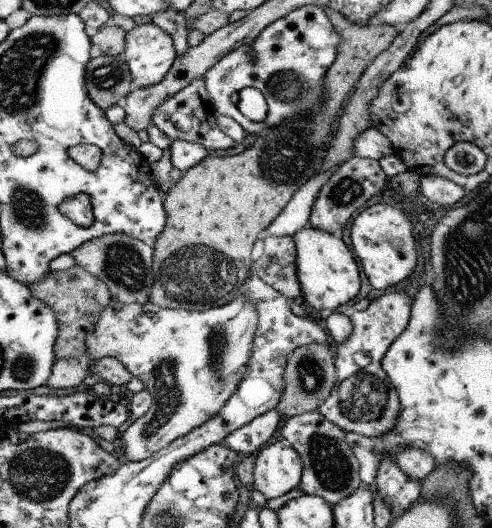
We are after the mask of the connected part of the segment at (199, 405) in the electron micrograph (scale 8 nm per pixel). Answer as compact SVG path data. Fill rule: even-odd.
M243 293L242 297L231 303L201 311L162 308L151 302L142 306L122 304L112 298L102 311L95 331L87 338L87 355L92 359L109 356L120 361L133 378L144 383L151 396L150 410L142 418L131 421L130 427L122 435L121 460L140 462L217 415L236 391L245 373L256 329L255 308L243 297Z

